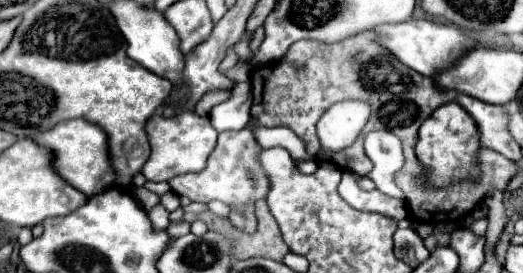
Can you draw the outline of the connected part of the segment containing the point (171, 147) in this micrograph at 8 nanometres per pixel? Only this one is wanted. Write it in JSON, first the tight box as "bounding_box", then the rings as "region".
{"bounding_box":[142,112,218,182],"region":[[[182,112],[174,118],[162,118],[160,114],[154,114],[154,118],[150,118],[146,126],[146,132],[150,138],[152,154],[142,168],[142,174],[152,182],[170,180],[176,174],[200,172],[206,166],[208,154],[214,150],[218,138],[218,132],[210,124],[210,118],[198,116],[194,112]]]}

